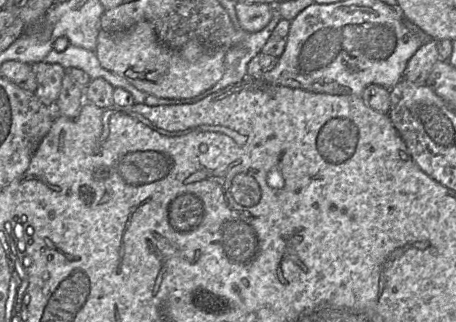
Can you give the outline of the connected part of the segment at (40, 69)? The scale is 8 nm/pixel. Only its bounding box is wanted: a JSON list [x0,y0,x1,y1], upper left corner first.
[32,62,66,106]

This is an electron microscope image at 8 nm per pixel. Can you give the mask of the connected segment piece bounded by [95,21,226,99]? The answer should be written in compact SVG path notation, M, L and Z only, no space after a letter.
M142 21L121 33L100 30L96 47L97 58L105 69L124 78L140 91L159 98L193 98L214 86L225 71L226 52L211 51L197 59L187 59L178 50L162 44L148 21Z

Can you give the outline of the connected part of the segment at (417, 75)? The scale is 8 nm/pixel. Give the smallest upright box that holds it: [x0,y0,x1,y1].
[403,39,439,85]

